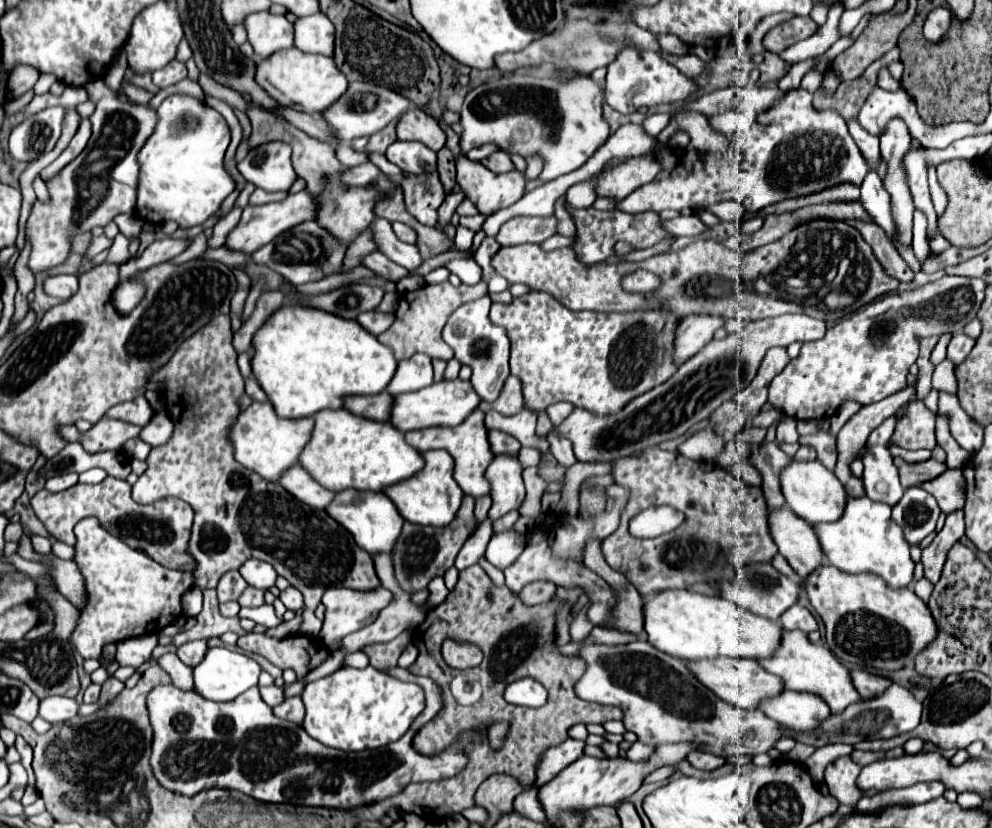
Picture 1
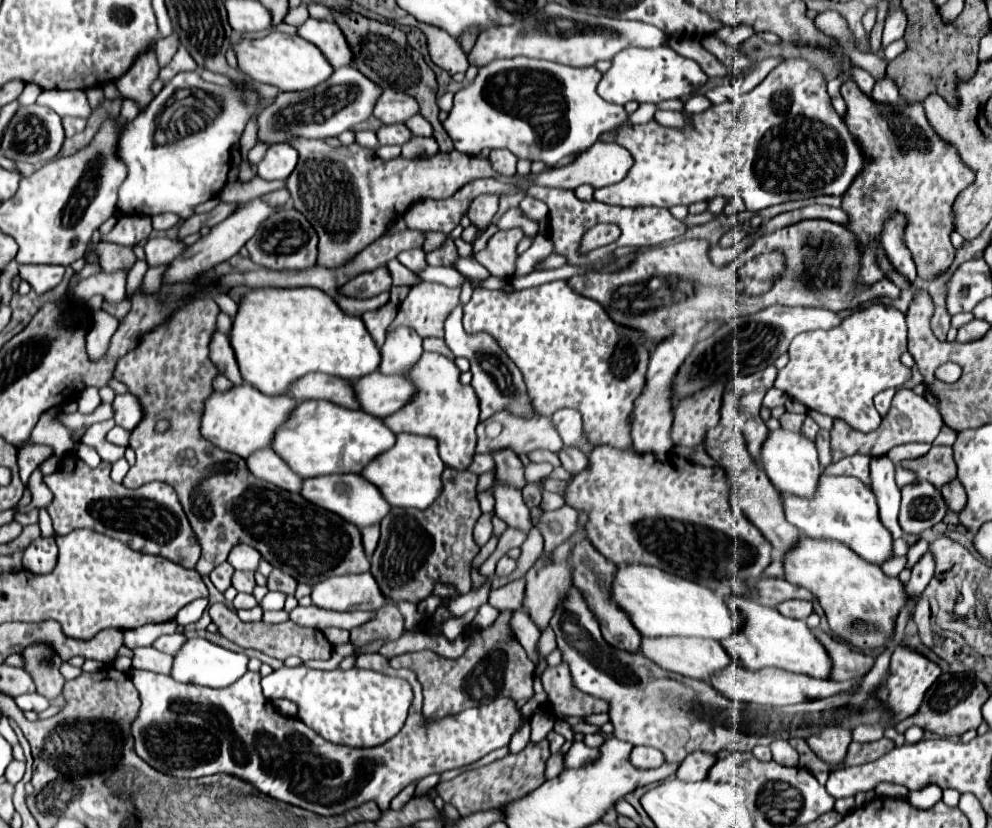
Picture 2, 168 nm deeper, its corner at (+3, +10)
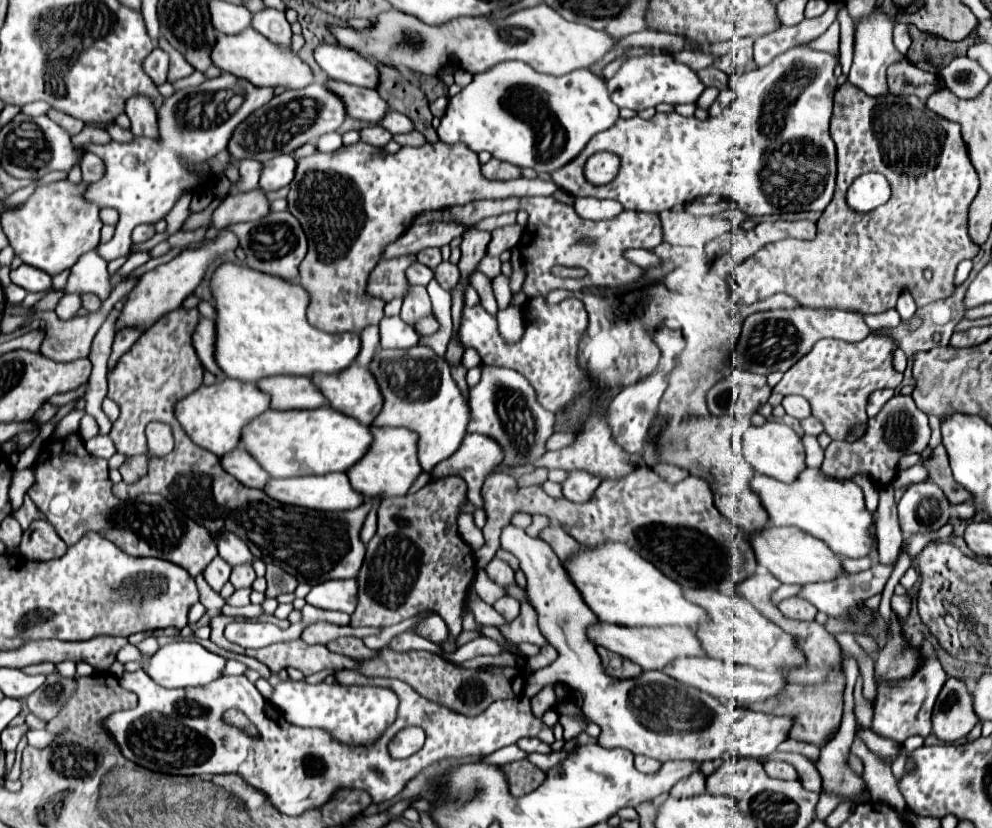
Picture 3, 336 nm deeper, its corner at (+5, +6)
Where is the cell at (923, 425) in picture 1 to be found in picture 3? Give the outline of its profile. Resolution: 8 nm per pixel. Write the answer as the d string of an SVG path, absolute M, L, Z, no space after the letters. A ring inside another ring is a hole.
M895 395L885 407L869 419L867 429L861 439L855 443L833 441L825 449L825 461L821 469L835 479L853 479L855 475L869 477L877 487L889 485L897 475L897 463L901 455L921 453L927 449L931 437L931 429L927 423L927 415L915 405L911 395Z

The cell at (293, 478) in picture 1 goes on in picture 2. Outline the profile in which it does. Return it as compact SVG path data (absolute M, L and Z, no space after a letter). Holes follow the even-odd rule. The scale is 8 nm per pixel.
M261 449L247 457L247 465L255 477L271 481L281 489L299 493L303 487L303 477L297 475L273 449Z

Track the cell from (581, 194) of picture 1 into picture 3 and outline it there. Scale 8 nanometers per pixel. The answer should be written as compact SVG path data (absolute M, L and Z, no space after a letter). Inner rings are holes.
M585 197L585 199L577 199L575 201L575 211L583 219L601 221L601 219L617 217L623 211L623 205L619 205L617 201L601 201L601 199Z

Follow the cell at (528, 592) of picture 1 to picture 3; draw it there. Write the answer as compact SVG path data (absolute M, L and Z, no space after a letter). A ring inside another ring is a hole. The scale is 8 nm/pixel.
M505 595L505 597L501 597L493 607L495 607L495 611L497 611L499 615L505 617L505 621L513 621L513 619L519 615L519 607L521 607L521 605L519 605L513 597L507 597L507 595Z

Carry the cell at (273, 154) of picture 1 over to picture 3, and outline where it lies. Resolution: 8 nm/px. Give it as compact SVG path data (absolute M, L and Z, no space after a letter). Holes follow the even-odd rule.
M279 155L263 167L259 187L263 191L277 191L291 183L293 173L295 173L295 159L291 155Z

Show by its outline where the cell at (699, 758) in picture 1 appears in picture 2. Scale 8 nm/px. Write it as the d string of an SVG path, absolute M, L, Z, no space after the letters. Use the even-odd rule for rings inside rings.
M695 751L685 757L685 761L677 769L677 777L683 781L701 781L707 777L707 771L713 767L717 757L713 753L705 751Z

